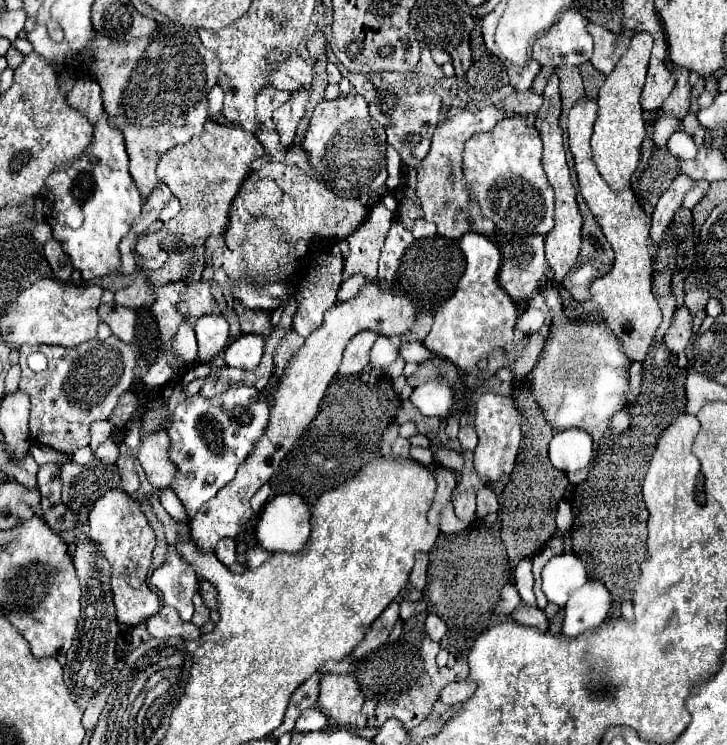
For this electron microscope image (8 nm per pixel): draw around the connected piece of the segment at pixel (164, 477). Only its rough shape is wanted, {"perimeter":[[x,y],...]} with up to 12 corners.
{"perimeter":[[166,430],[144,436],[138,460],[148,482],[168,488],[176,474]]}

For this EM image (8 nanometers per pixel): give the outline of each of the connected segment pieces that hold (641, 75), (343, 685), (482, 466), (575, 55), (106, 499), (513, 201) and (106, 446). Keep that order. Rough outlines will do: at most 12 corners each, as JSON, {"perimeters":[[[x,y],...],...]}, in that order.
{"perimeters":[[[638,32],[598,94],[592,152],[614,192],[646,138],[640,94],[652,36]],[[324,674],[318,710],[332,722],[364,728],[356,676]],[[510,396],[476,400],[476,472],[510,474],[520,416]],[[570,8],[534,42],[540,66],[580,66],[592,56],[584,18]],[[108,490],[90,538],[112,566],[116,616],[136,626],[160,610],[148,588],[154,530],[140,502]],[[526,114],[464,144],[470,196],[500,230],[544,236],[554,190]],[[106,440],[96,448],[96,456],[104,462],[116,462],[118,444]]]}

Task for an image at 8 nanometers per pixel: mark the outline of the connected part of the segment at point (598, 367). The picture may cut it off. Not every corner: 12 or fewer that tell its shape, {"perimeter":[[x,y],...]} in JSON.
{"perimeter":[[552,320],[530,372],[556,432],[598,446],[626,406],[630,360],[604,322]]}

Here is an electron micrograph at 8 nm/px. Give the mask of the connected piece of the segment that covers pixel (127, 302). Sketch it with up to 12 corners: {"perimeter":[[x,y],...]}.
{"perimeter":[[144,276],[114,294],[126,308],[150,306],[154,288]]}

